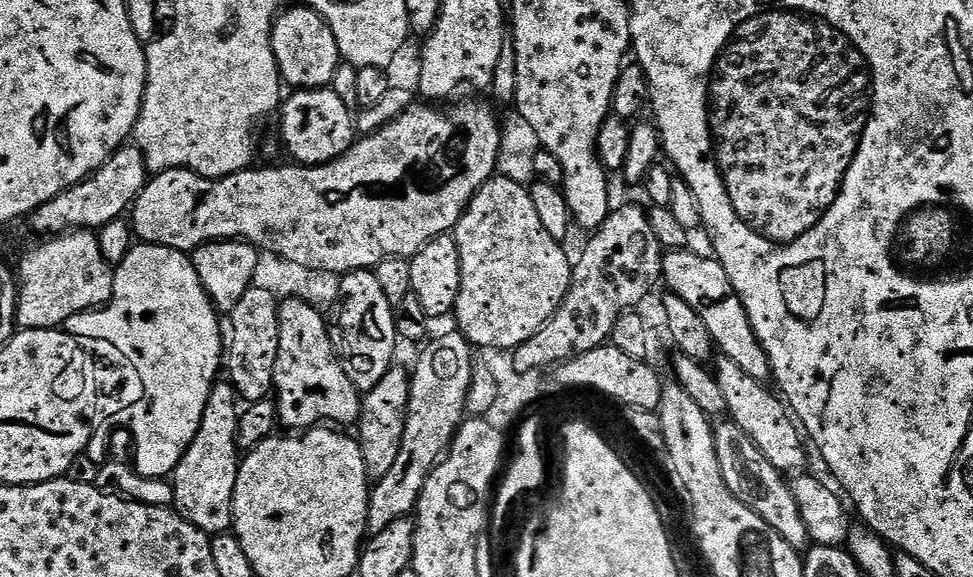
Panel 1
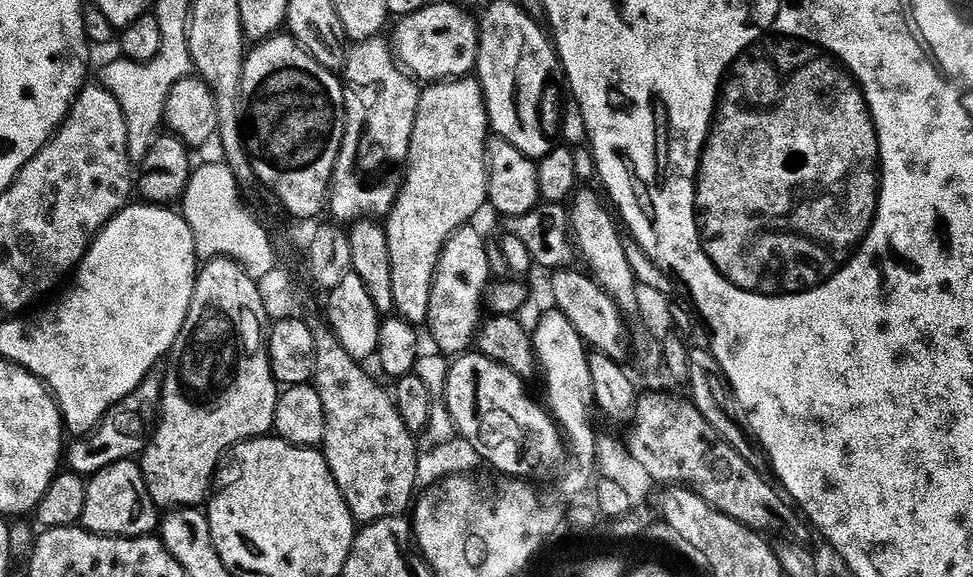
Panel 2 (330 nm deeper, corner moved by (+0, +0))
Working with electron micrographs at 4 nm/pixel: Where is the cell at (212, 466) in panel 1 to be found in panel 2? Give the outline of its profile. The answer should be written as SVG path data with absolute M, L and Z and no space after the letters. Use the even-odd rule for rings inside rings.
M225 256L209 259L205 264L208 265L199 269L186 322L166 364L158 423L138 460L150 498L160 510L203 505L213 491L212 475L219 464L221 467L226 453L245 440L267 437L276 426L281 389L270 366L266 324L264 328L260 321L265 315L264 306L257 281L246 274L242 265Z

